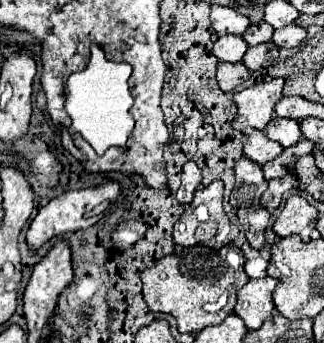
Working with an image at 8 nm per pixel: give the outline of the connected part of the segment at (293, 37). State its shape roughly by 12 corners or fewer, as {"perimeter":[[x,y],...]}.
{"perimeter":[[290,24],[274,30],[272,42],[280,48],[298,48],[306,30]]}

